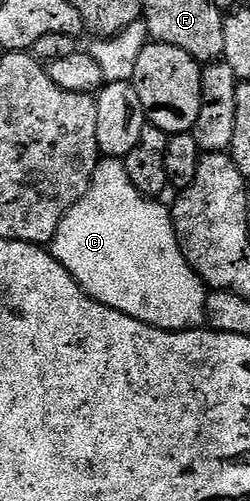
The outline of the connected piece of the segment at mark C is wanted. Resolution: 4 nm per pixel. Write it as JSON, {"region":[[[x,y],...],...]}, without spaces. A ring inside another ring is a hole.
{"region":[[[99,159],[94,164],[94,177],[89,190],[80,202],[76,202],[76,206],[72,206],[72,210],[68,210],[48,245],[48,251],[96,302],[151,324],[153,328],[162,328],[165,332],[201,329],[207,323],[208,289],[178,245],[171,209],[154,200],[157,199],[144,194],[134,185],[123,161]]]}

